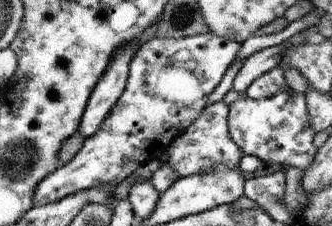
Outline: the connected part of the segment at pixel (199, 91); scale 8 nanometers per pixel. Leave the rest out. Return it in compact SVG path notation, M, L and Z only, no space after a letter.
M212 31L204 34L181 37L181 39L150 38L141 44L129 62L126 86L117 103L105 116L95 135L84 139L83 145L75 157L63 167L58 167L51 175L47 175L41 183L37 183L33 204L45 207L49 203L61 201L67 195L75 195L85 189L93 189L97 185L119 185L141 165L158 159L170 149L189 125L193 123L208 105L207 97L215 91L229 66L235 61L243 43L219 37Z

